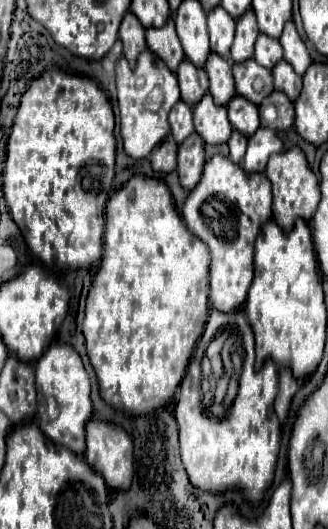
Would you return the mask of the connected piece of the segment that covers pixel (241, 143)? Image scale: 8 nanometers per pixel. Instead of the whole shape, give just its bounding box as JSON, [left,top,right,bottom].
[227,131,247,163]

